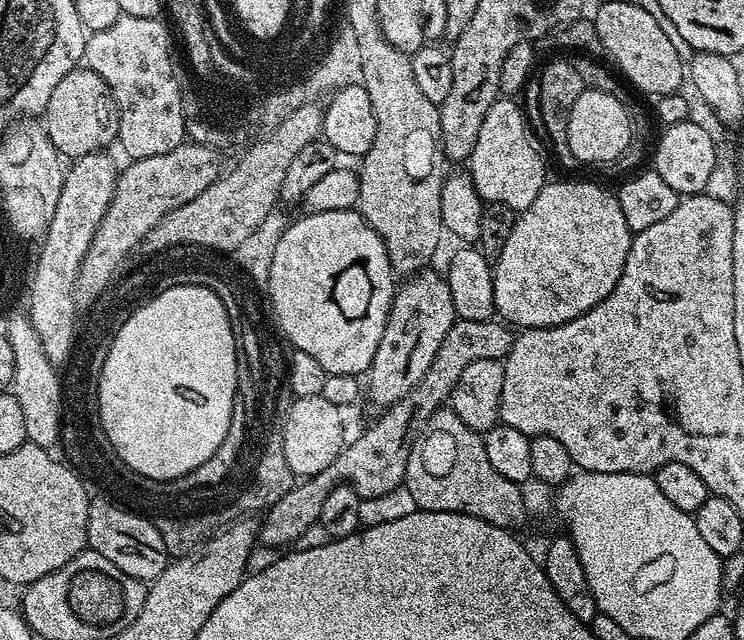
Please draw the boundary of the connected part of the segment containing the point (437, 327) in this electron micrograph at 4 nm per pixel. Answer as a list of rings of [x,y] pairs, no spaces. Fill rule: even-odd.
[[[425,270],[417,272],[415,276],[407,277],[407,279],[401,283],[404,284],[401,288],[399,285],[399,287],[395,289],[392,297],[392,308],[388,312],[388,321],[382,330],[382,342],[378,342],[378,350],[374,350],[374,358],[370,362],[366,373],[366,379],[368,379],[368,384],[366,380],[366,396],[369,396],[369,398],[377,404],[377,409],[383,410],[389,408],[392,404],[397,404],[407,392],[414,390],[414,386],[418,386],[418,382],[422,382],[422,374],[426,374],[426,370],[430,370],[430,362],[434,362],[434,354],[438,354],[438,346],[442,346],[442,338],[446,338],[446,330],[450,330],[450,326],[456,323],[458,319],[456,311],[454,310],[454,302],[450,298],[450,286],[448,285],[447,279],[445,279],[441,273],[439,276],[438,273],[432,271],[433,270]]]

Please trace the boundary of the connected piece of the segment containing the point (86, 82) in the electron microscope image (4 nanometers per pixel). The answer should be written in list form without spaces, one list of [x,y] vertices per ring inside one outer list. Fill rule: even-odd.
[[[81,66],[70,70],[70,74],[54,86],[50,102],[46,102],[46,110],[42,114],[42,127],[61,157],[89,156],[92,152],[107,149],[107,144],[119,137],[120,107],[116,105],[110,86],[94,74],[94,70]]]

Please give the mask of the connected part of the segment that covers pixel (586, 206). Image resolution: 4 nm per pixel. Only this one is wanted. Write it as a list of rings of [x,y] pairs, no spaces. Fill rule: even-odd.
[[[556,180],[553,184],[552,181],[545,183],[538,198],[534,198],[534,202],[530,202],[530,206],[517,215],[514,230],[510,230],[510,238],[506,238],[506,246],[502,246],[502,254],[494,261],[492,277],[494,278],[494,302],[497,313],[509,325],[520,324],[521,329],[558,326],[586,314],[586,310],[598,306],[598,302],[602,302],[602,298],[610,295],[618,278],[622,278],[622,266],[626,266],[626,254],[630,254],[633,235],[634,233],[626,226],[626,217],[622,215],[619,199],[613,193],[611,196],[606,189],[599,188],[596,184],[583,184],[580,180]]]

